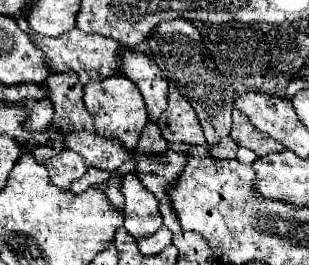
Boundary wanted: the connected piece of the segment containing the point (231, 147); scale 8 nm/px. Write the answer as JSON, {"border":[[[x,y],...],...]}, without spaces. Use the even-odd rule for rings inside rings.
{"border":[[[222,137],[220,143],[208,147],[208,155],[212,159],[234,159],[236,157],[236,143],[232,137]]]}

